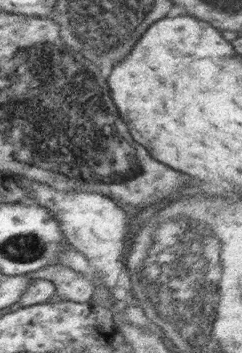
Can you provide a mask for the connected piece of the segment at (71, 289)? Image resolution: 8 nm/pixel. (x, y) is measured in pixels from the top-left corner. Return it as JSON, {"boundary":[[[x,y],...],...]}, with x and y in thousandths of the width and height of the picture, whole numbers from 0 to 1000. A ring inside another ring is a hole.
{"boundary":[[[260,748],[190,751],[178,762],[157,762],[153,773],[112,773],[112,785],[219,799],[231,833],[260,841],[260,850],[360,858],[380,853],[388,836],[376,790]]]}

